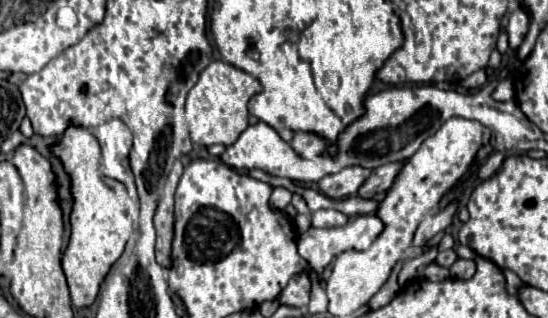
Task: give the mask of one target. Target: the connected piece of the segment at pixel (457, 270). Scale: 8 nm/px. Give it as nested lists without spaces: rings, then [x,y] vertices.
[[[456,260],[450,266],[450,274],[456,278],[462,278],[462,280],[468,280],[470,276],[474,276],[474,272],[476,272],[474,260]]]

